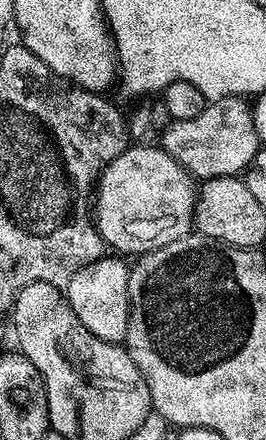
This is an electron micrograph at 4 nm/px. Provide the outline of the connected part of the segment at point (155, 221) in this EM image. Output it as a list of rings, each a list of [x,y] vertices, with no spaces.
[[[129,145],[104,169],[94,190],[94,221],[113,251],[139,256],[185,237],[193,229],[197,183],[159,145]]]

